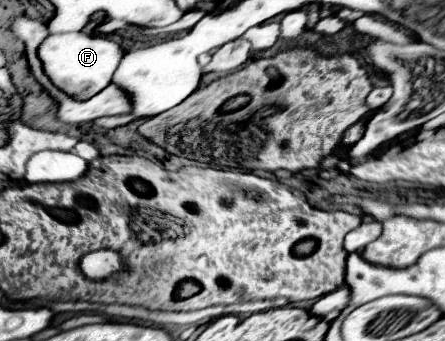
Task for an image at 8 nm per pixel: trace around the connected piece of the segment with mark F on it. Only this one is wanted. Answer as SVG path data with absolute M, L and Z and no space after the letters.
M83 32L51 34L41 44L41 60L45 62L45 74L53 78L53 84L73 98L91 98L101 92L113 78L119 62L125 56L125 48L107 36L87 36Z

